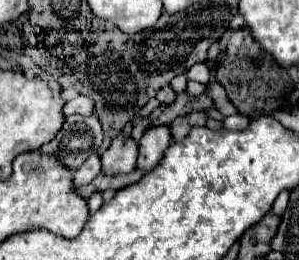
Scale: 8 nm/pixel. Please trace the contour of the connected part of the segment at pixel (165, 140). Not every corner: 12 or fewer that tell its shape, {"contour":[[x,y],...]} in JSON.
{"contour":[[167,126],[141,138],[137,170],[155,170],[171,144]]}

